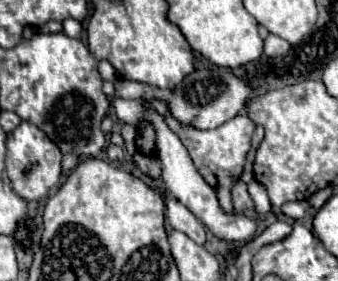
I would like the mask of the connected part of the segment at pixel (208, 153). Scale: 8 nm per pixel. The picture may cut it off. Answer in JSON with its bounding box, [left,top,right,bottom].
[150,99,254,213]

